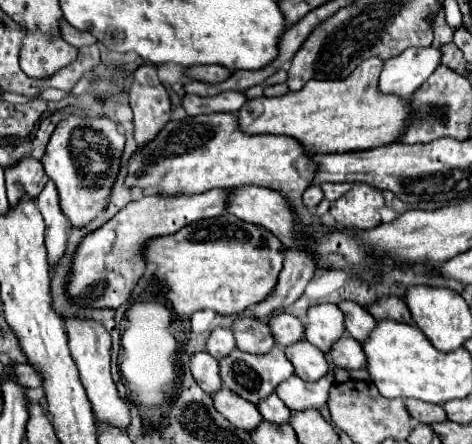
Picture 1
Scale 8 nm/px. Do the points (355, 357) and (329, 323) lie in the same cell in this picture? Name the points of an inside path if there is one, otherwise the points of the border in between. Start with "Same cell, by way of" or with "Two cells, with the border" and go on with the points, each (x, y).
Two cells, with the border (328, 356), (329, 354), (331, 354), (332, 347), (335, 346), (336, 341), (338, 341), (338, 339), (343, 338), (343, 336), (347, 334)

